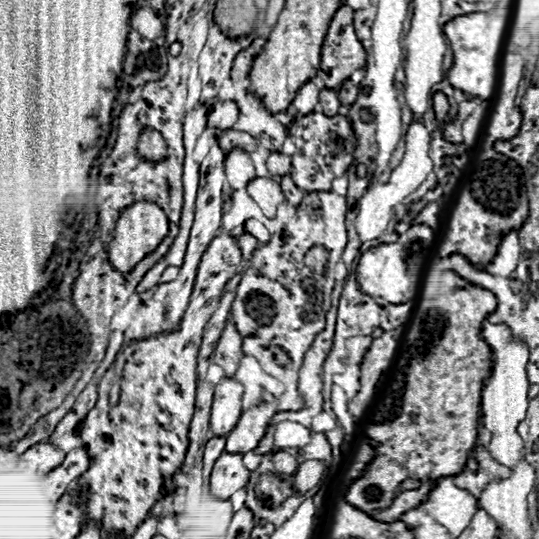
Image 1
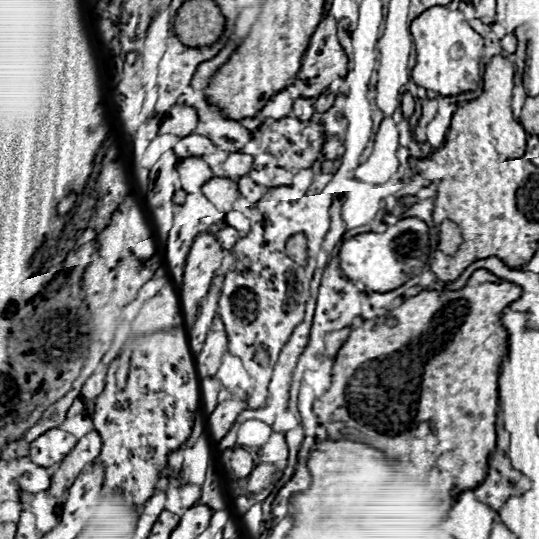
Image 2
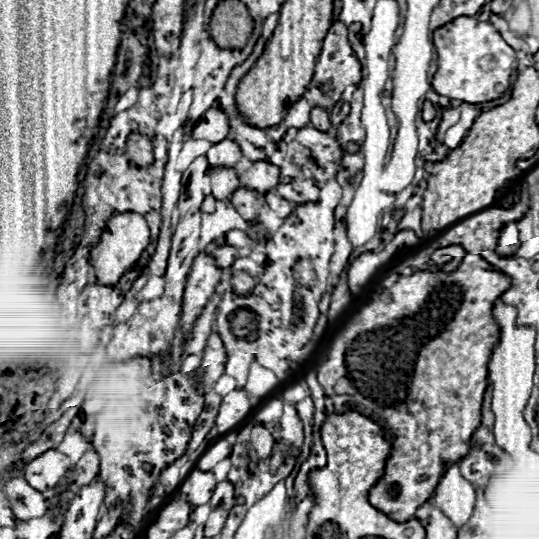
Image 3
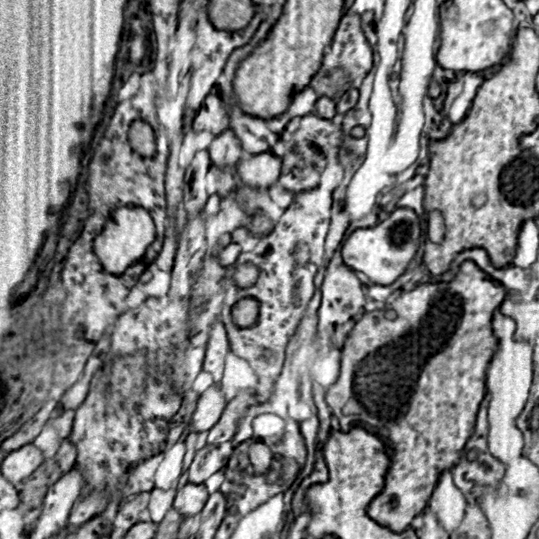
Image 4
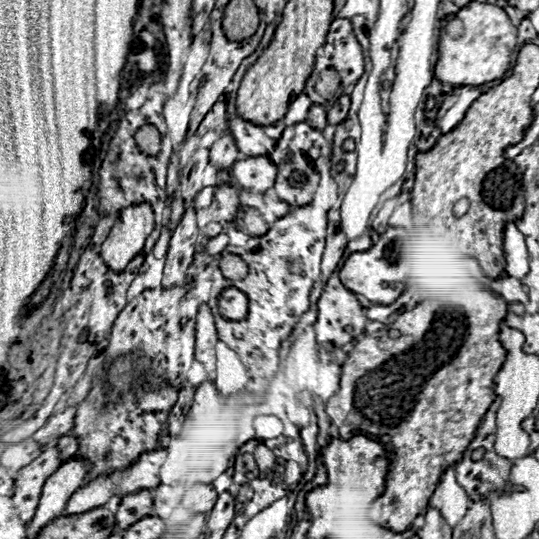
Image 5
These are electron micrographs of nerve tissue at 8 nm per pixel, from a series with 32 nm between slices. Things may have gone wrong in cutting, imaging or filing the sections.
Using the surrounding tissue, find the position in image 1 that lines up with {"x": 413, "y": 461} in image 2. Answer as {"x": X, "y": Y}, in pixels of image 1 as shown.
{"x": 393, "y": 445}

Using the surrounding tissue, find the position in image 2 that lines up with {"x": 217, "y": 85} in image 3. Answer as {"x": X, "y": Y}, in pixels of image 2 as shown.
{"x": 182, "y": 82}

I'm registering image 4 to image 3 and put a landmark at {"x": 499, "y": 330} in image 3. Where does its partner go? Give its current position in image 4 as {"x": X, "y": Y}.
{"x": 499, "y": 342}

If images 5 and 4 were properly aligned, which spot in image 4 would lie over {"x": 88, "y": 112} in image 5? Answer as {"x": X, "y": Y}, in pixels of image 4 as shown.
{"x": 82, "y": 103}

